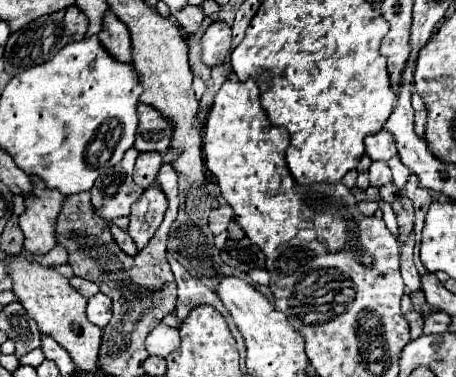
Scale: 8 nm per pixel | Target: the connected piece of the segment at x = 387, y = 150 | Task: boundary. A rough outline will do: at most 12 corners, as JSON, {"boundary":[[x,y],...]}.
{"boundary":[[388,131],[364,139],[372,161],[388,161],[398,155]]}

